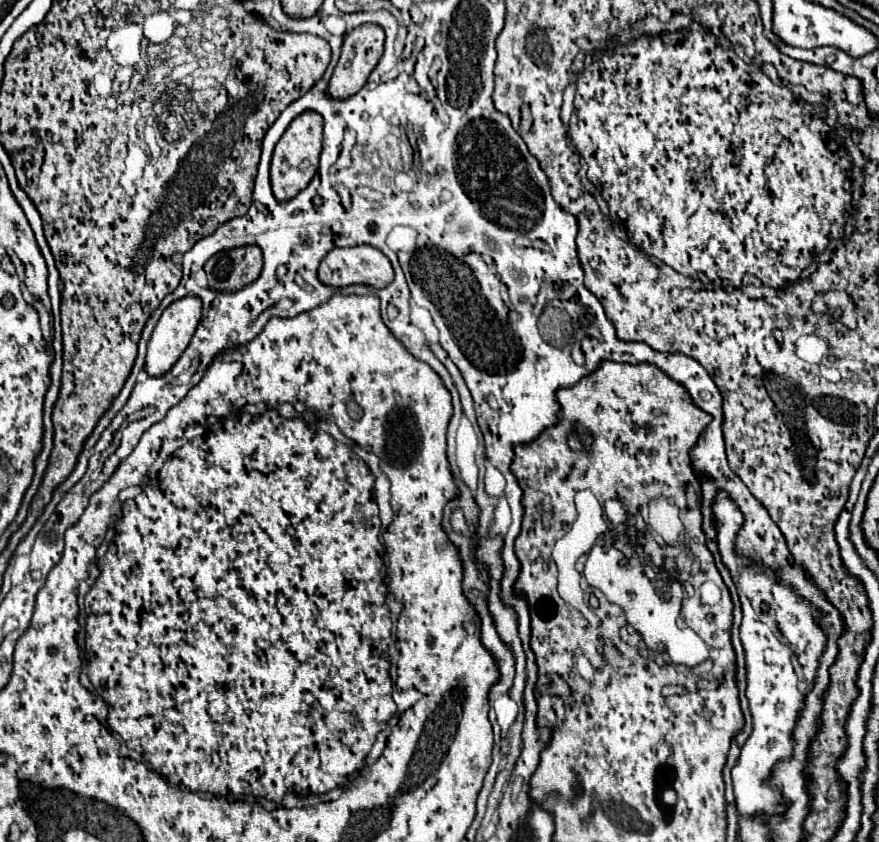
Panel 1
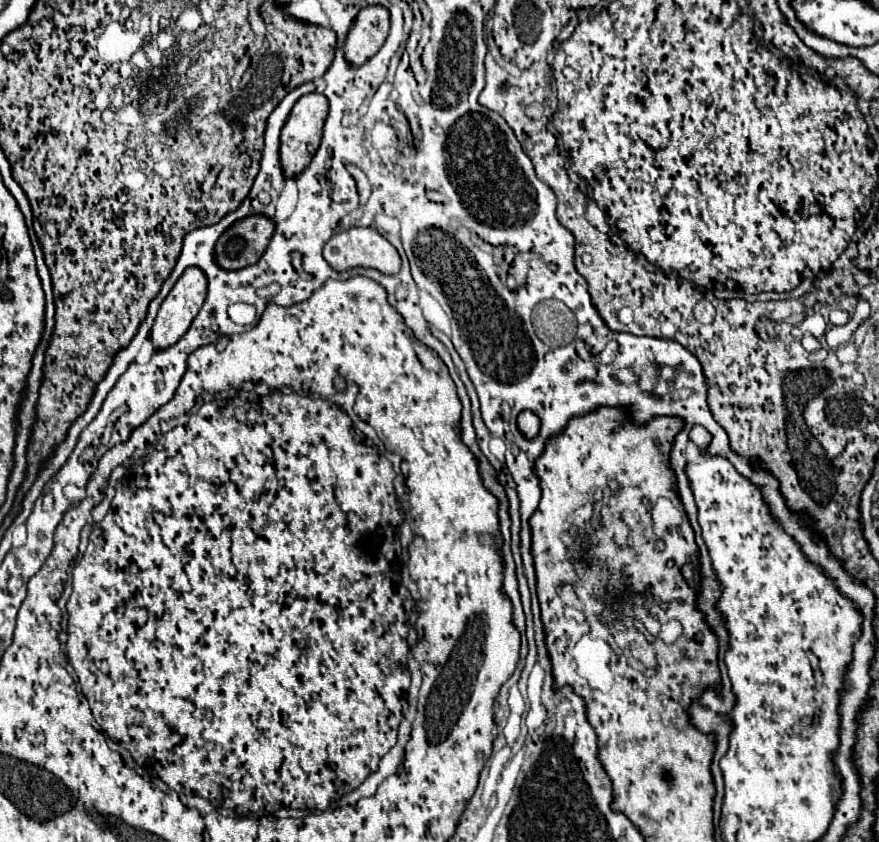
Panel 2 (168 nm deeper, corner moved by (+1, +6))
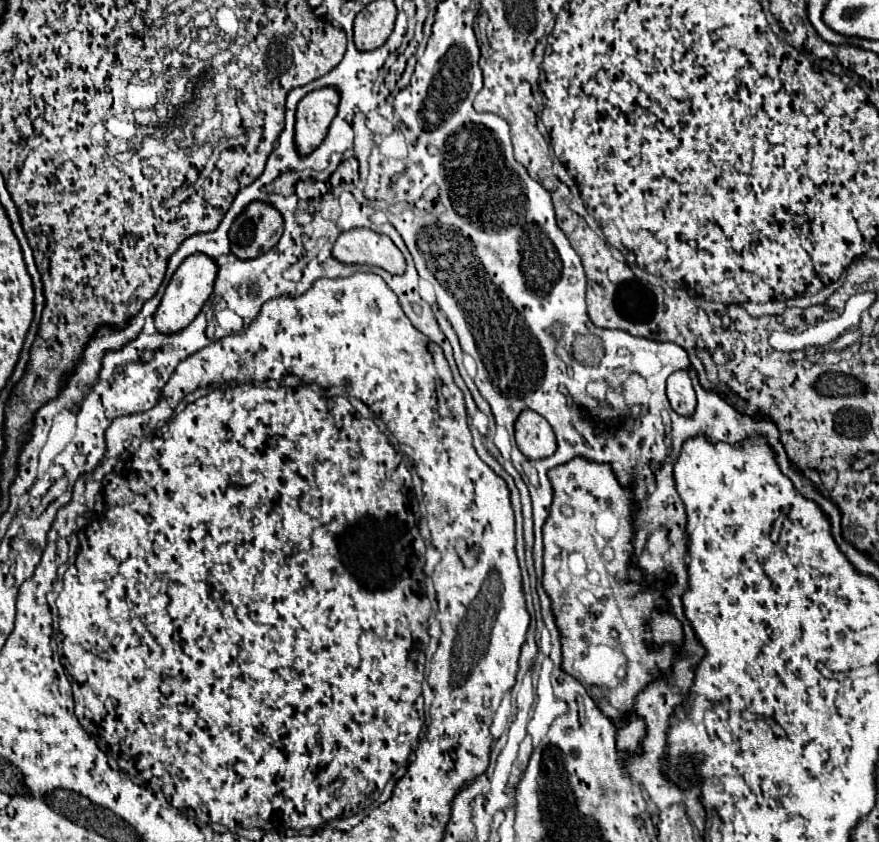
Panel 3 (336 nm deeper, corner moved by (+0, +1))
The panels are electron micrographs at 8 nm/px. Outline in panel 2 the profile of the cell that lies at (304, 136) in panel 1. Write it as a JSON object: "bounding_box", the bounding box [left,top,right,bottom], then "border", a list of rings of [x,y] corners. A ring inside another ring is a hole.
{"bounding_box":[281,93,329,177],"border":[[[321,93],[303,95],[291,109],[291,115],[281,131],[281,165],[285,177],[297,177],[311,163],[321,143],[321,133],[323,133],[323,123],[327,113],[329,113],[329,101]]]}

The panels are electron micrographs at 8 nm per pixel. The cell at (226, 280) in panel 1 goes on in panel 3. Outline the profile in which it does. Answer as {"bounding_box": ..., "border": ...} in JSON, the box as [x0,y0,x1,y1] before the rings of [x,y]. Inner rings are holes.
{"bounding_box":[230,202,282,260],"border":[[[252,202],[232,224],[230,252],[238,260],[254,260],[274,248],[282,236],[282,216],[274,206]]]}

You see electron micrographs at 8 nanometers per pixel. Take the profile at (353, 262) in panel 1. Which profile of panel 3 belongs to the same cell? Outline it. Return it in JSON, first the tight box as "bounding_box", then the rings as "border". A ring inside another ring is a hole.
{"bounding_box":[332,228,406,274],"border":[[[368,228],[342,232],[334,242],[332,256],[342,264],[368,264],[384,268],[390,274],[404,274],[406,262],[394,242]]]}

